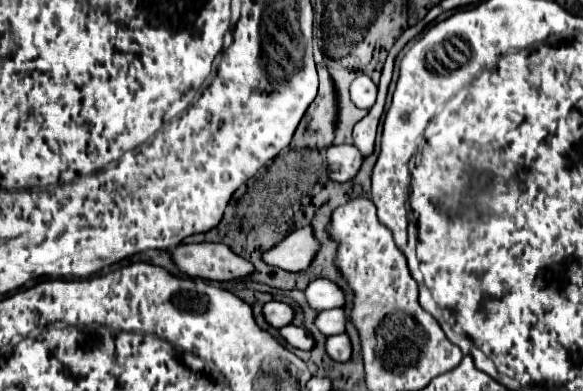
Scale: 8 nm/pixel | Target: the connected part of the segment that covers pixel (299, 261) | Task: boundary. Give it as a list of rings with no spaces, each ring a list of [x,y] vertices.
[[[311,227],[289,233],[277,245],[261,253],[261,261],[271,267],[281,267],[285,271],[305,269],[317,249],[317,239],[311,233]]]

